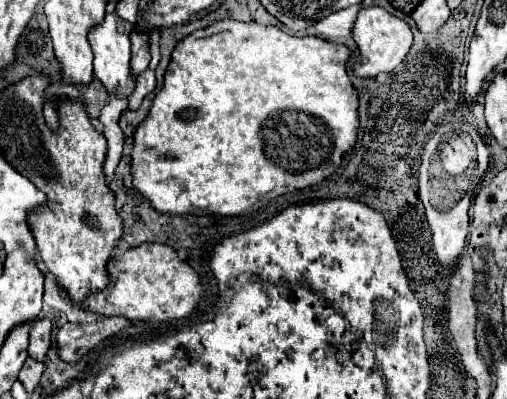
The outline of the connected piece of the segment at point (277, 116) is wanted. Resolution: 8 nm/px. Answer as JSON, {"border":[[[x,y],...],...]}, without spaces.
{"border":[[[225,19],[225,25],[223,21],[217,21],[205,29],[199,29],[187,37],[183,37],[177,47],[173,49],[173,55],[171,55],[171,63],[165,71],[165,81],[163,81],[163,87],[161,91],[155,95],[153,99],[153,105],[149,109],[149,115],[137,125],[135,133],[133,133],[133,151],[131,151],[131,177],[133,177],[133,185],[139,189],[139,193],[149,199],[151,207],[159,213],[168,213],[173,215],[187,215],[191,214],[194,216],[201,215],[241,215],[245,211],[257,211],[259,207],[267,205],[269,199],[273,197],[279,197],[279,195],[285,195],[285,193],[291,193],[291,191],[297,191],[297,189],[305,189],[305,187],[311,187],[311,185],[317,185],[321,183],[323,179],[327,179],[331,173],[337,171],[343,155],[347,151],[353,149],[355,145],[355,139],[357,139],[357,125],[359,125],[359,119],[357,119],[357,93],[347,77],[347,71],[345,71],[345,63],[349,59],[351,51],[345,47],[345,45],[337,45],[337,43],[331,43],[331,41],[325,41],[321,37],[315,37],[315,35],[305,35],[305,37],[293,37],[293,35],[287,35],[285,31],[281,31],[279,27],[267,27],[267,25],[259,25],[259,23],[243,23],[243,21],[235,21],[235,19]]]}

